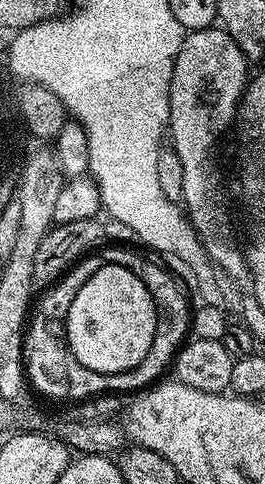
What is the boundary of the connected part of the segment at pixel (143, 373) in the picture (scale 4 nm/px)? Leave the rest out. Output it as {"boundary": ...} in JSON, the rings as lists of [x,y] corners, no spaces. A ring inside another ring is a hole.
{"boundary":[[[108,248],[110,249],[102,253],[103,260],[114,265],[124,265],[130,271],[134,271],[134,275],[138,275],[138,279],[142,279],[146,291],[150,291],[152,302],[156,305],[157,314],[162,318],[163,323],[156,326],[156,334],[150,343],[150,351],[146,351],[146,359],[142,359],[142,363],[138,363],[138,367],[134,367],[130,371],[125,373],[94,373],[86,367],[82,367],[82,363],[76,362],[75,365],[69,366],[72,392],[77,395],[78,403],[87,402],[89,399],[105,395],[125,395],[124,393],[132,395],[137,391],[143,391],[155,386],[163,378],[160,376],[167,369],[169,372],[173,368],[176,354],[180,352],[190,333],[188,326],[190,321],[188,301],[184,298],[184,293],[180,290],[179,283],[172,278],[171,271],[163,269],[156,261],[147,261],[140,253],[131,253],[131,248]],[[164,321],[168,325],[164,325]]]}

